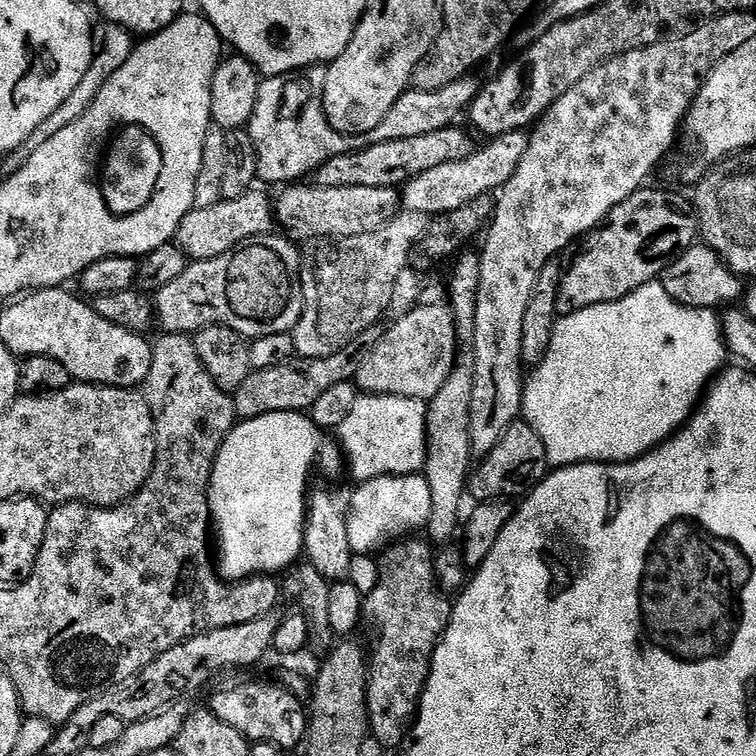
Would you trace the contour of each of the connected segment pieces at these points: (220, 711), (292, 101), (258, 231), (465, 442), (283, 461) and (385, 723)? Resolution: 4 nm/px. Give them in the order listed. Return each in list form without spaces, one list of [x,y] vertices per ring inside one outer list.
[[[244,680],[241,684],[232,684],[229,688],[220,688],[212,696],[212,713],[226,726],[234,726],[250,742],[261,740],[264,744],[273,744],[276,748],[296,748],[305,743],[308,735],[309,713],[302,705],[301,697],[295,696],[283,683],[271,684],[268,680]]]
[[[313,66],[285,76],[269,76],[261,79],[258,102],[254,102],[254,114],[246,131],[254,138],[258,158],[257,177],[268,184],[288,186],[311,177],[322,162],[338,158],[338,154],[357,152],[378,142],[390,142],[398,138],[418,138],[418,134],[434,134],[434,130],[451,128],[472,106],[472,100],[480,92],[481,81],[469,74],[450,82],[442,90],[418,90],[411,87],[394,102],[390,114],[369,132],[349,134],[330,126],[324,109],[324,83],[326,71]]]
[[[253,190],[233,200],[221,198],[216,205],[193,208],[182,218],[176,231],[175,243],[188,256],[189,261],[218,258],[234,246],[255,236],[267,236],[274,228],[274,200],[264,192]]]
[[[471,355],[462,356],[453,363],[446,382],[442,382],[442,390],[438,390],[438,394],[434,394],[434,398],[427,401],[428,445],[422,473],[430,486],[430,518],[426,532],[433,541],[436,539],[437,545],[440,546],[447,545],[451,541],[448,539],[455,532],[457,535],[461,527],[460,499],[465,499],[470,469],[474,464],[474,460],[472,462],[474,441],[470,430],[470,406],[474,398],[474,366]]]
[[[275,412],[253,420],[240,420],[222,442],[208,484],[208,504],[215,535],[216,532],[220,535],[218,572],[223,579],[239,582],[257,574],[280,574],[283,568],[291,569],[301,559],[306,497],[310,492],[308,479],[312,476],[312,467],[316,460],[320,460],[320,468],[326,475],[336,476],[340,472],[342,449],[335,439],[327,440],[324,436],[327,436],[325,429],[319,428],[311,415]]]
[[[401,538],[379,553],[377,583],[374,590],[364,597],[363,619],[376,635],[376,645],[373,646],[372,652],[370,648],[368,661],[368,727],[373,741],[376,739],[382,747],[393,750],[399,749],[407,737],[416,707],[420,705],[424,683],[428,680],[428,668],[432,665],[436,644],[447,630],[452,617],[453,601],[447,600],[440,593],[443,592],[441,585],[436,583],[432,565],[433,549],[428,549],[427,539],[416,539],[420,538]]]

